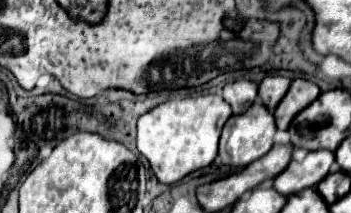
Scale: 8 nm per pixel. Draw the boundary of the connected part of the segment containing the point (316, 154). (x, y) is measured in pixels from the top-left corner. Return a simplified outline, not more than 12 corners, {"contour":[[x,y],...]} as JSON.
{"contour":[[312,151],[274,179],[292,195],[316,187],[330,173],[332,151]]}

